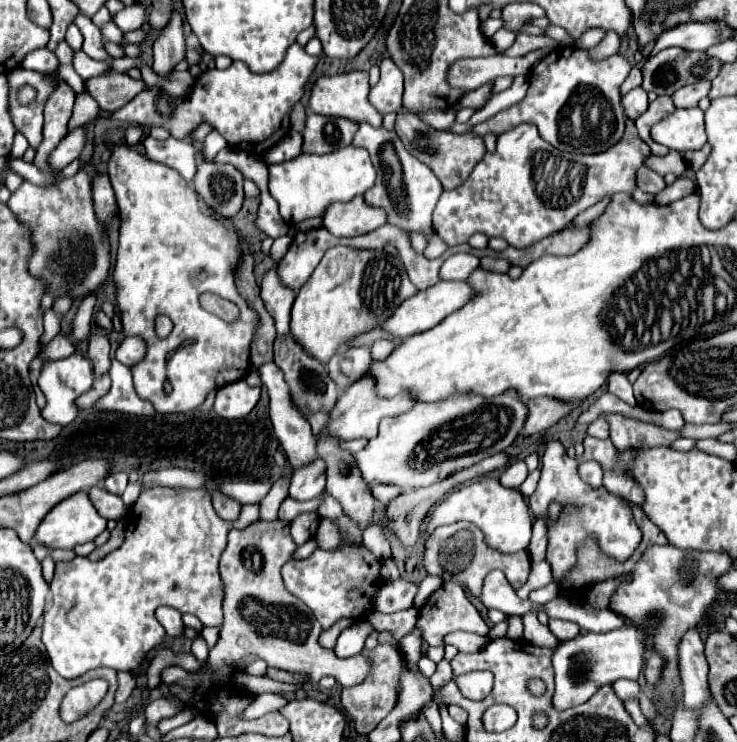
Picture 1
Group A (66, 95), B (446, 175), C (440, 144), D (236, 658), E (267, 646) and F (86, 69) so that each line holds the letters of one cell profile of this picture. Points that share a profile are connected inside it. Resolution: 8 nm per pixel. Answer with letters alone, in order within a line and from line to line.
A
B C
D E
F

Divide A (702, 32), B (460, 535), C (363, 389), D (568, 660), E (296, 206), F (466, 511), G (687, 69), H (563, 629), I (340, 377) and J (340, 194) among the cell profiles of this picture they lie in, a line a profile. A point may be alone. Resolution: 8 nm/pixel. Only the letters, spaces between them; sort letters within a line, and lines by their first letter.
A
B
C
D
E J
F
G
H
I

